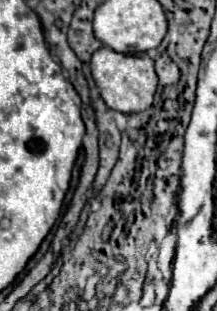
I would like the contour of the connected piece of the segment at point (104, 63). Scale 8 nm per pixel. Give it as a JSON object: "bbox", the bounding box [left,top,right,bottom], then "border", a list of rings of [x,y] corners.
{"bbox":[91,46,157,114],"border":[[[103,46],[91,58],[91,74],[105,104],[117,112],[123,112],[123,114],[143,112],[153,104],[153,96],[157,90],[157,74],[153,68],[153,60],[147,54],[145,56],[119,54]]]}

